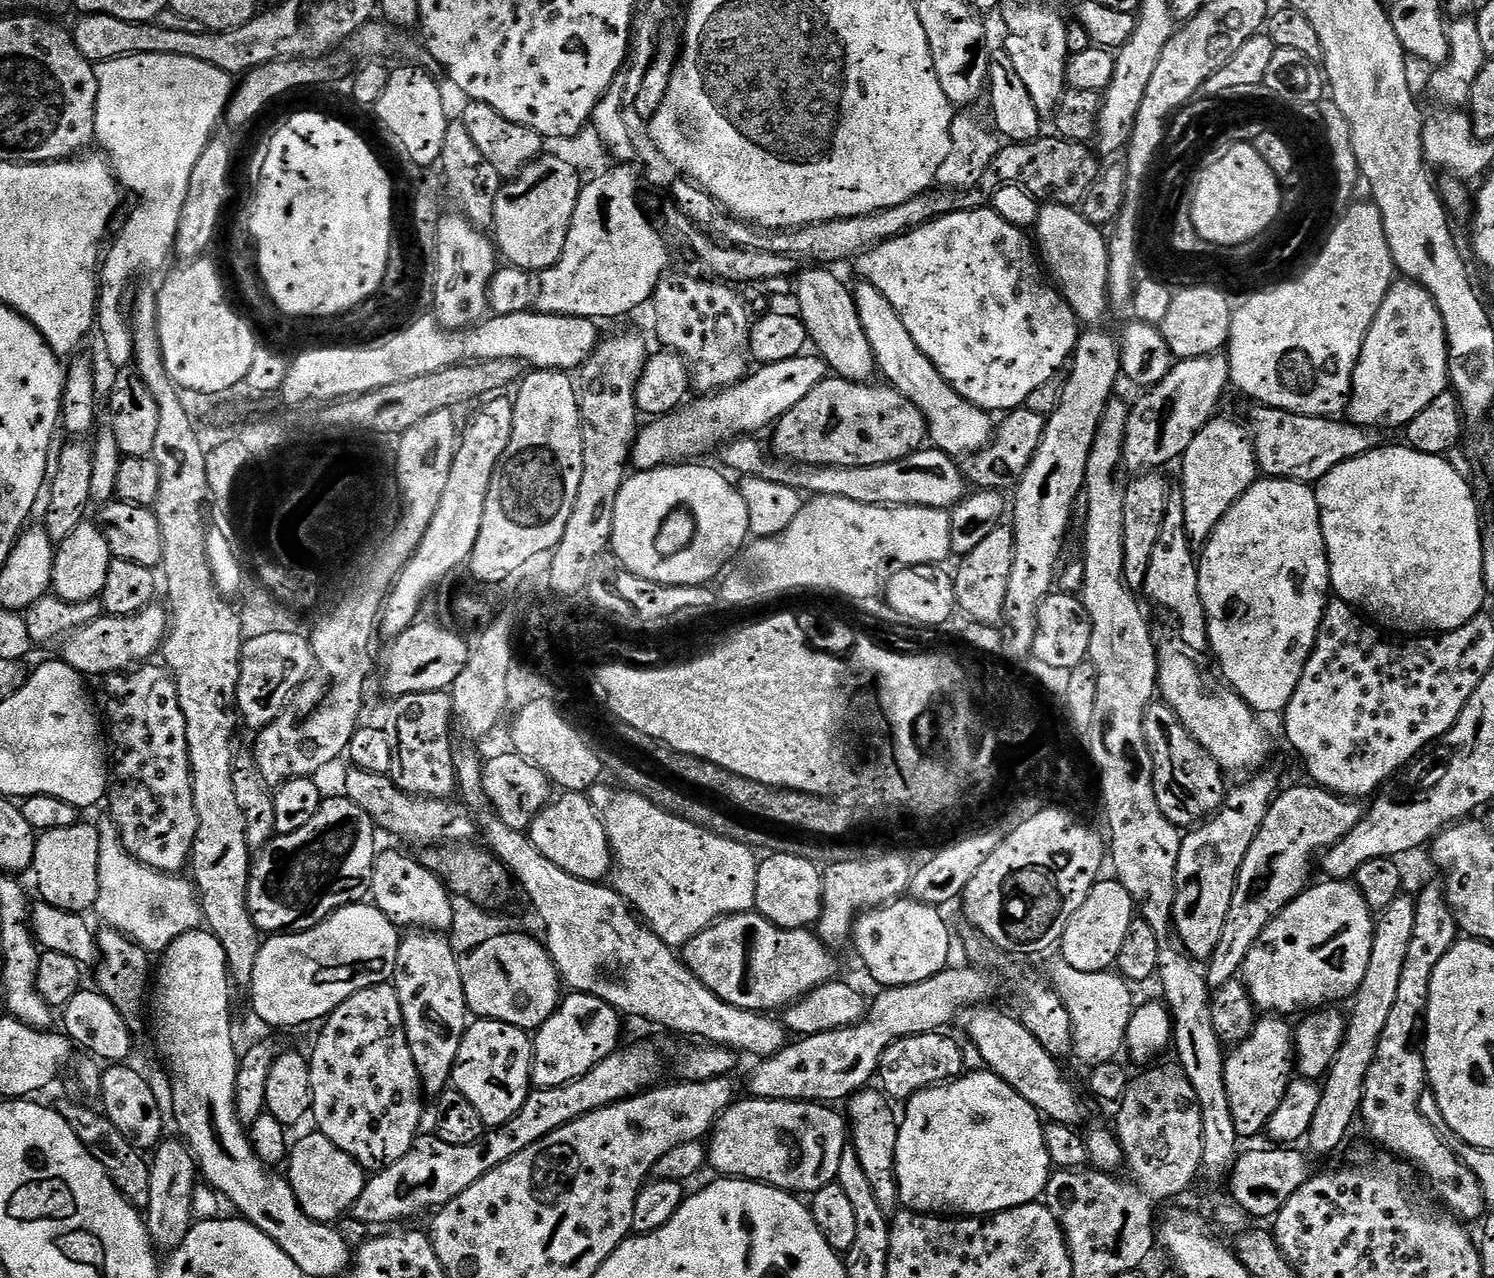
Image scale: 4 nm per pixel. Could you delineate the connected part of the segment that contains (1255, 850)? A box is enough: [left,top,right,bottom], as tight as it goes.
[1206,784,1364,990]

